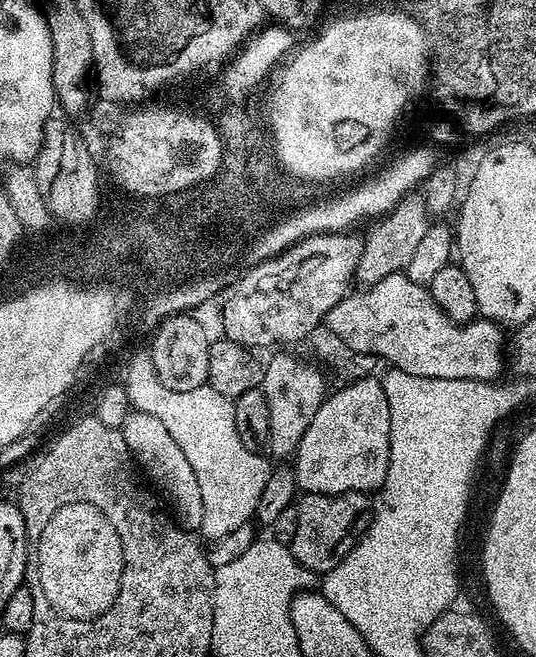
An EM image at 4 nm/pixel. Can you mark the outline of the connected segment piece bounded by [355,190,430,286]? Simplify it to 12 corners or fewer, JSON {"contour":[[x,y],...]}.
{"contour":[[409,192],[371,225],[361,285],[404,272],[426,238],[423,195]]}

